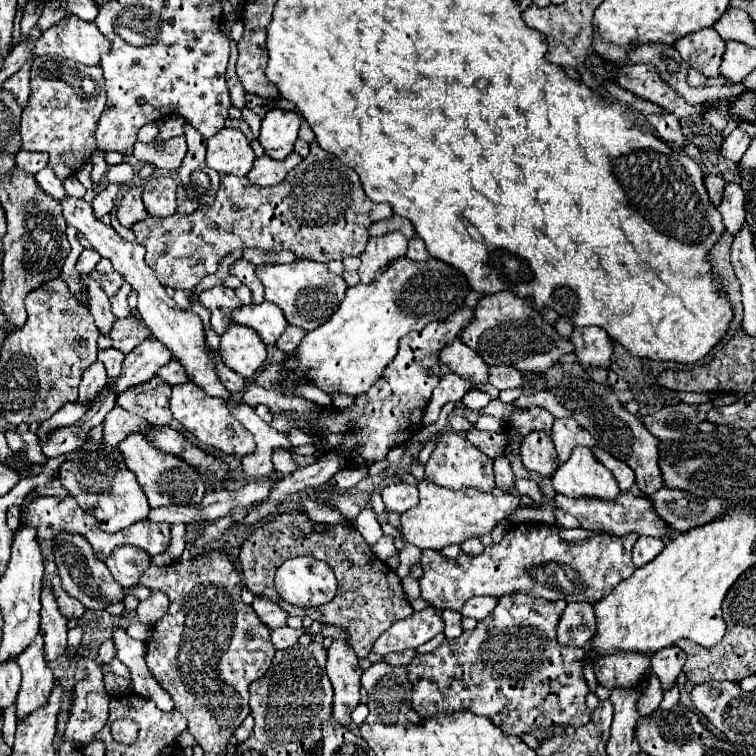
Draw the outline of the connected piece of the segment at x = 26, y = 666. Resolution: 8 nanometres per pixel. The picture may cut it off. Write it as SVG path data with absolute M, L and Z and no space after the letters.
M41 634L17 658L17 664L23 672L21 688L17 694L17 710L15 710L17 722L19 722L31 712L39 710L47 702L47 696L51 694L51 688L55 684L53 672L43 658L43 636Z

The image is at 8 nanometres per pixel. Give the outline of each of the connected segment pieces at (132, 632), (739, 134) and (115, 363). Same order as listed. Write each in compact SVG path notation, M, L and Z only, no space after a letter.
M133 622L128 627L128 635L134 640L147 642L151 638L151 629L149 626L140 622Z
M733 130L727 138L725 138L725 144L721 148L721 156L727 160L727 162L733 162L737 164L741 158L743 158L743 152L749 148L749 136L743 132L743 130Z
M109 348L109 350L99 352L99 360L105 364L105 370L107 370L107 384L113 384L115 382L115 376L119 376L123 358L125 356L119 350L115 350L115 348Z

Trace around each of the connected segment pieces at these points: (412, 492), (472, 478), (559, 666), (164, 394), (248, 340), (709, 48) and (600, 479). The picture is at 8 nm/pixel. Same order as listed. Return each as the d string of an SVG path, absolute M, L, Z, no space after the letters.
M405 482L389 484L387 488L383 488L381 496L385 502L385 510L395 512L395 514L403 514L419 502L417 488L413 484L405 484Z
M447 432L435 438L435 450L431 452L429 462L425 464L425 480L449 490L477 488L479 492L491 492L495 488L493 480L493 460L475 448L463 434Z
M511 594L511 596L501 596L497 600L497 608L493 608L491 616L487 616L487 620L479 620L477 626L473 630L463 630L463 634L455 640L443 640L439 644L437 650L423 654L423 656L415 656L411 660L411 664L407 666L407 674L409 680L413 684L413 696L411 696L411 708L421 714L423 718L435 718L441 712L455 712L455 710L467 710L467 708L481 708L481 716L487 716L497 728L501 728L503 734L509 736L521 736L521 734L529 734L531 728L553 728L553 726L573 726L579 728L583 724L587 724L587 720L591 718L589 708L585 706L585 696L587 696L587 684L583 678L583 670L581 670L581 660L585 656L583 648L567 648L563 644L557 642L555 638L555 624L559 622L561 614L553 614L553 606L547 606L547 600L543 600L541 606L533 606L533 598L531 596L523 596L523 594Z
M155 376L135 388L127 388L127 392L121 392L117 396L117 404L127 412L145 418L149 424L169 424L173 418L169 410L169 396L171 386Z
M235 324L229 326L229 330L221 336L219 354L223 356L223 364L227 364L227 368L245 378L251 378L265 362L267 350L251 328Z
M705 28L683 36L679 42L675 42L675 50L691 68L697 68L707 78L721 76L719 64L725 52L725 42L713 28Z
M583 446L573 450L571 458L557 468L551 482L555 492L567 498L615 500L621 494L613 474Z

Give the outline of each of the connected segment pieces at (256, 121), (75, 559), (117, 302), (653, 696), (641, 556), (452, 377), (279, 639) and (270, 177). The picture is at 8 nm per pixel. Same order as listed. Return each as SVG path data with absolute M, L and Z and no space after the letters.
M244 107L241 112L243 120L249 124L253 136L257 138L257 136L259 136L259 126L261 126L262 119L247 107Z
M61 534L57 538L57 544L53 548L55 562L59 568L59 576L63 582L63 588L67 590L69 596L77 598L79 602L87 604L89 610L105 610L109 604L123 602L123 586L117 584L117 580L111 576L111 572L105 568L105 562L101 562L93 550L91 544L81 538L79 534Z
M125 284L115 296L109 298L109 300L111 300L111 312L113 312L117 318L127 318L127 316L131 316L129 306L127 306L127 296L129 296L129 292L131 292L131 286Z
M653 674L649 684L643 688L641 698L637 700L637 712L641 716L647 716L647 714L655 712L659 708L659 704L661 704L661 698L663 698L663 690L659 686L659 678Z
M639 536L639 540L637 540L635 546L633 546L633 564L635 564L637 568L639 568L639 566L645 566L645 564L651 562L663 548L665 548L663 540L651 538L651 536Z
M445 372L437 384L437 388L433 390L433 396L425 408L423 414L423 424L431 426L437 422L437 416L441 412L441 408L447 402L459 402L467 392L471 390L471 382L465 380L463 376L455 374L455 372Z
M283 626L283 628L277 628L271 632L271 640L275 644L275 648L279 650L285 650L285 648L291 648L293 644L297 644L297 640L305 634L305 628L289 628L289 626Z
M289 154L285 160L273 160L269 156L261 156L255 158L253 168L249 170L247 178L251 180L251 184L257 186L275 186L279 182L285 180L285 176L289 174L289 170L293 170L303 158L299 154Z

